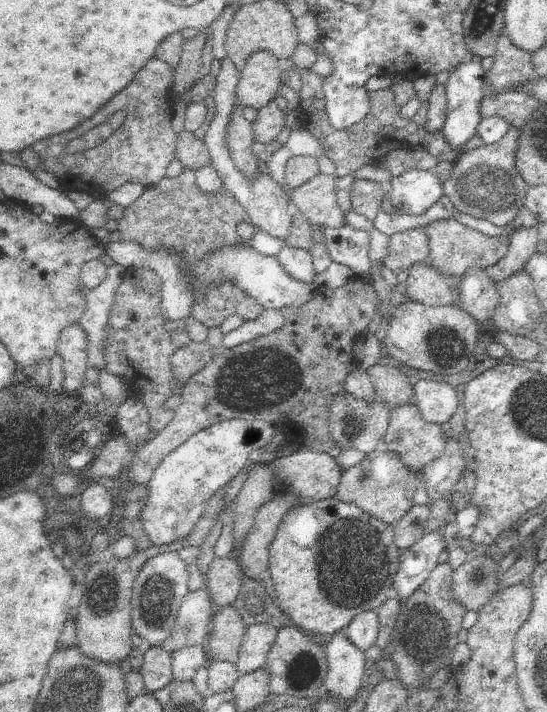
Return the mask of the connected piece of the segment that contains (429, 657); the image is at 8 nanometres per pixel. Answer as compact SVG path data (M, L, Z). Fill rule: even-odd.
M448 561L438 564L412 597L400 606L391 641L394 644L393 660L397 664L397 674L408 692L422 690L436 671L450 666L451 655L459 644L457 635L467 610L452 598L452 580L453 570ZM410 636L422 638L409 638Z

